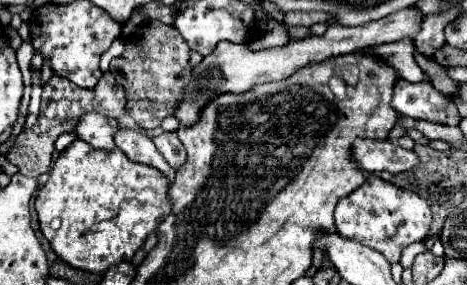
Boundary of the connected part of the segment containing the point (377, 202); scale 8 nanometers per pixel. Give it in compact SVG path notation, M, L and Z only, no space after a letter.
M366 174L362 186L338 200L334 218L340 234L378 250L390 264L400 262L402 250L406 246L410 246L412 242L426 240L432 226L432 210L420 194L398 188L396 184L382 180L374 174Z

